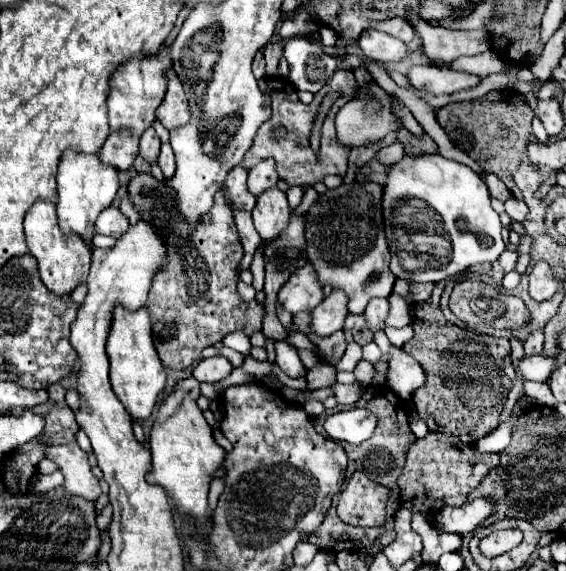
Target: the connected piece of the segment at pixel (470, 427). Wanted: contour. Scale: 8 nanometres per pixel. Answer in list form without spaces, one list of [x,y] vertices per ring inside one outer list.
[[[437,286],[437,292],[433,294],[431,300],[415,304],[413,306],[413,338],[403,346],[403,352],[413,356],[421,368],[425,370],[425,384],[421,388],[417,388],[413,392],[413,404],[417,408],[419,418],[429,426],[431,432],[445,432],[445,434],[453,434],[459,438],[467,438],[471,444],[477,442],[481,436],[489,434],[491,430],[497,428],[499,422],[499,414],[507,402],[507,394],[511,390],[511,380],[507,378],[507,374],[503,372],[503,356],[509,352],[509,340],[507,338],[495,338],[495,336],[485,336],[479,338],[473,332],[461,332],[459,326],[449,324],[441,310],[439,310],[439,298],[441,290]]]

